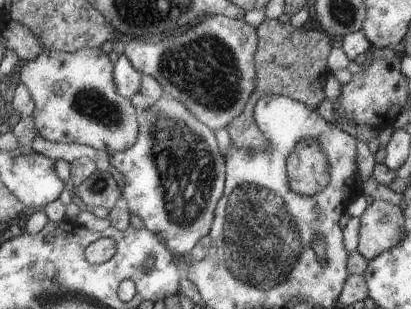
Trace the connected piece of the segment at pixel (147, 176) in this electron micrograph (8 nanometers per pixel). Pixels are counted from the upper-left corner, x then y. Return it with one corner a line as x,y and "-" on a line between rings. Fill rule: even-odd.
160,97
156,100
154,105
145,108
146,109
140,110
139,115
140,143
132,145
130,149
126,149
125,151
111,153
109,160
111,165
124,177
125,185
122,189
122,197
127,201
129,212
140,217
144,223
144,228
148,229
151,233
158,235
166,247
168,247
168,250
177,258
190,253
196,246
196,243
211,231
215,210
220,199
223,197
225,189
225,157
220,155
216,133
208,127
205,127
182,103
179,103
176,99
-
152,161
156,161
156,165
158,165
158,169
160,169
160,175
152,175

